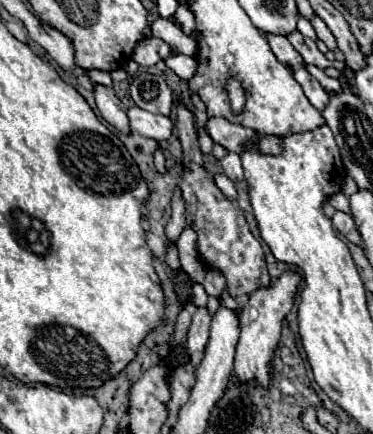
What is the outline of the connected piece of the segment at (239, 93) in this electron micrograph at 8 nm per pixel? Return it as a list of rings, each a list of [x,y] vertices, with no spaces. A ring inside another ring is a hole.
[[[228,79],[226,89],[228,89],[228,95],[230,95],[232,109],[234,109],[236,113],[240,113],[242,107],[244,107],[244,99],[246,99],[246,93],[244,93],[244,89],[240,87],[240,81],[238,81],[238,79]]]

